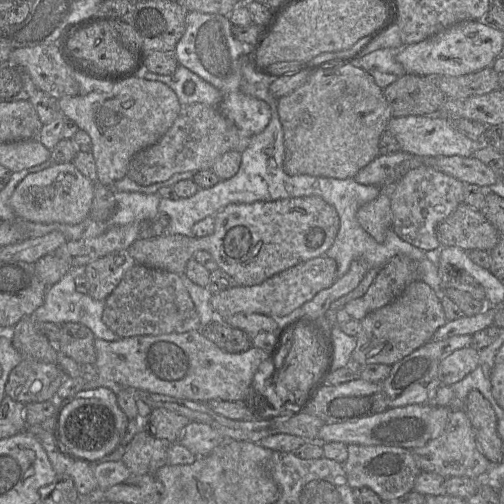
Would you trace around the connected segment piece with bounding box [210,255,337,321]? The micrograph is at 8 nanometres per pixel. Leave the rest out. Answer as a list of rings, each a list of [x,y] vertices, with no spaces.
[[[321,255],[275,274],[260,284],[237,285],[213,294],[210,304],[216,318],[224,321],[237,313],[257,313],[284,321],[295,309],[310,301],[321,290],[332,286],[336,280],[336,261]]]

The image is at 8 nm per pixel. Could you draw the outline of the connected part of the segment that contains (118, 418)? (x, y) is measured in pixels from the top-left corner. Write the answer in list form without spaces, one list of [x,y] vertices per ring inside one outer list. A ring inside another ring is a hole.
[[[113,385],[87,387],[66,400],[56,401],[55,413],[63,445],[74,455],[86,458],[111,453],[124,437],[129,422],[117,403],[117,388]]]

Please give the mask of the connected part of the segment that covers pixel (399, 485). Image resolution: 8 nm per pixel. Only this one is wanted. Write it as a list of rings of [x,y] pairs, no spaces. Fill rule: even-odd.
[[[347,445],[348,457],[344,470],[349,485],[353,489],[369,488],[384,502],[403,497],[413,491],[416,478],[422,472],[417,465],[412,450],[385,445]]]

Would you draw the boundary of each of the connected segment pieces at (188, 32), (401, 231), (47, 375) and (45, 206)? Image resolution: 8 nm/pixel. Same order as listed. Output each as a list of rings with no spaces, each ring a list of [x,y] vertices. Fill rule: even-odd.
[[[189,12],[185,32],[178,41],[174,54],[180,65],[221,92],[219,110],[242,132],[253,137],[264,131],[271,120],[272,112],[265,101],[245,95],[240,89],[242,59],[246,47],[234,37],[232,27],[229,18],[223,15]]]
[[[429,166],[409,170],[390,188],[392,229],[402,240],[426,253],[436,254],[441,248],[436,228],[463,203],[464,185],[464,182]]]
[[[23,358],[9,374],[5,395],[25,405],[55,401],[57,390],[65,378],[57,364]]]
[[[55,163],[27,175],[16,187],[10,206],[20,220],[50,224],[77,224],[89,217],[95,182],[84,176],[73,164]]]

